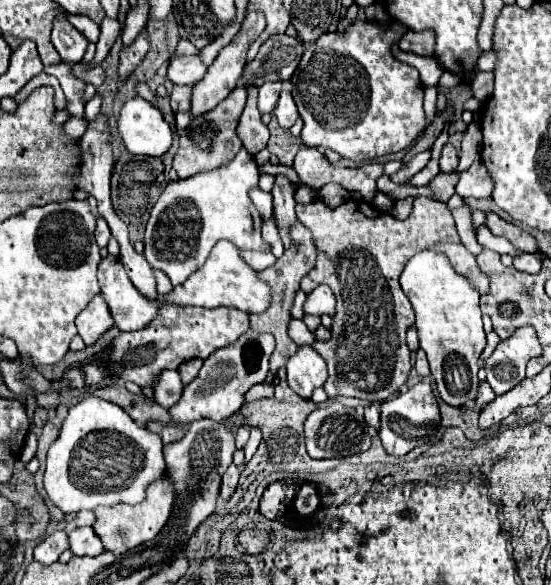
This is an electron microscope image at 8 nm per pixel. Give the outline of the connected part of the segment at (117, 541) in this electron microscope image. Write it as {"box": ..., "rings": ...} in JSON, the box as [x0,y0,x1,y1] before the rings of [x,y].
{"box":[92,476,176,556],"rings":[[[164,476],[164,478],[154,480],[152,484],[148,484],[144,502],[140,502],[136,506],[116,504],[116,506],[108,506],[108,508],[106,506],[94,508],[92,512],[96,516],[96,522],[94,522],[92,528],[100,536],[100,540],[104,542],[104,550],[120,556],[126,550],[132,550],[132,548],[136,548],[136,546],[152,540],[164,528],[164,524],[170,518],[174,500],[176,500],[176,488],[174,488],[170,476]]]}

